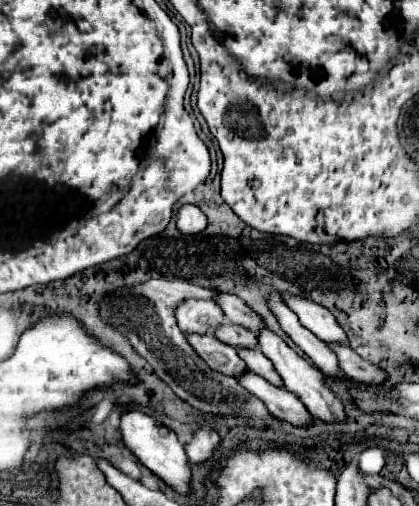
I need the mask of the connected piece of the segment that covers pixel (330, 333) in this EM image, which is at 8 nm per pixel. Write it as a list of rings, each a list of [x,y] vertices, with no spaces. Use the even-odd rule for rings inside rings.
[[[283,293],[283,299],[287,301],[287,305],[291,305],[291,311],[297,313],[299,321],[319,339],[335,345],[349,345],[347,333],[339,327],[337,319],[325,307],[291,293]]]

